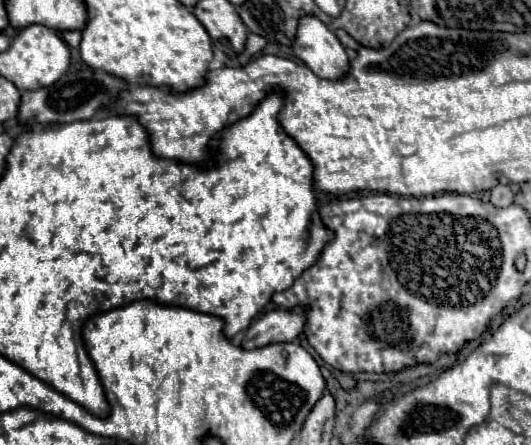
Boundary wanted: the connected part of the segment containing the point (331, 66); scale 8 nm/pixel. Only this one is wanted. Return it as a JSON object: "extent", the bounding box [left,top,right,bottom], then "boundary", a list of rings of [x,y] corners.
{"extent":[293,16,349,80],"boundary":[[[301,16],[293,52],[319,78],[337,80],[349,72],[349,58],[337,36],[315,16]]]}

